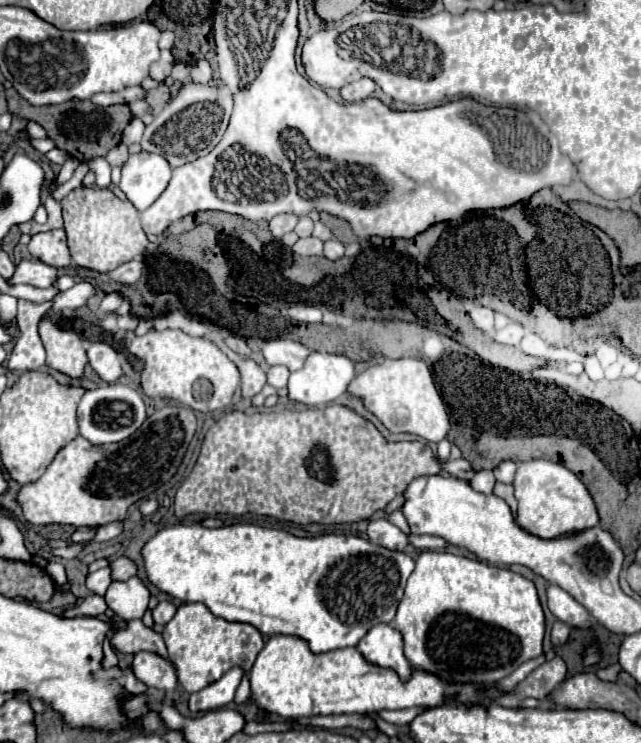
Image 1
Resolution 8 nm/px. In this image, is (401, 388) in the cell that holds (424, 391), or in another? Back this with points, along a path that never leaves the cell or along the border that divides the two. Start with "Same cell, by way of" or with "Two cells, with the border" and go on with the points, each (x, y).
Same cell, by way of (412, 395)

